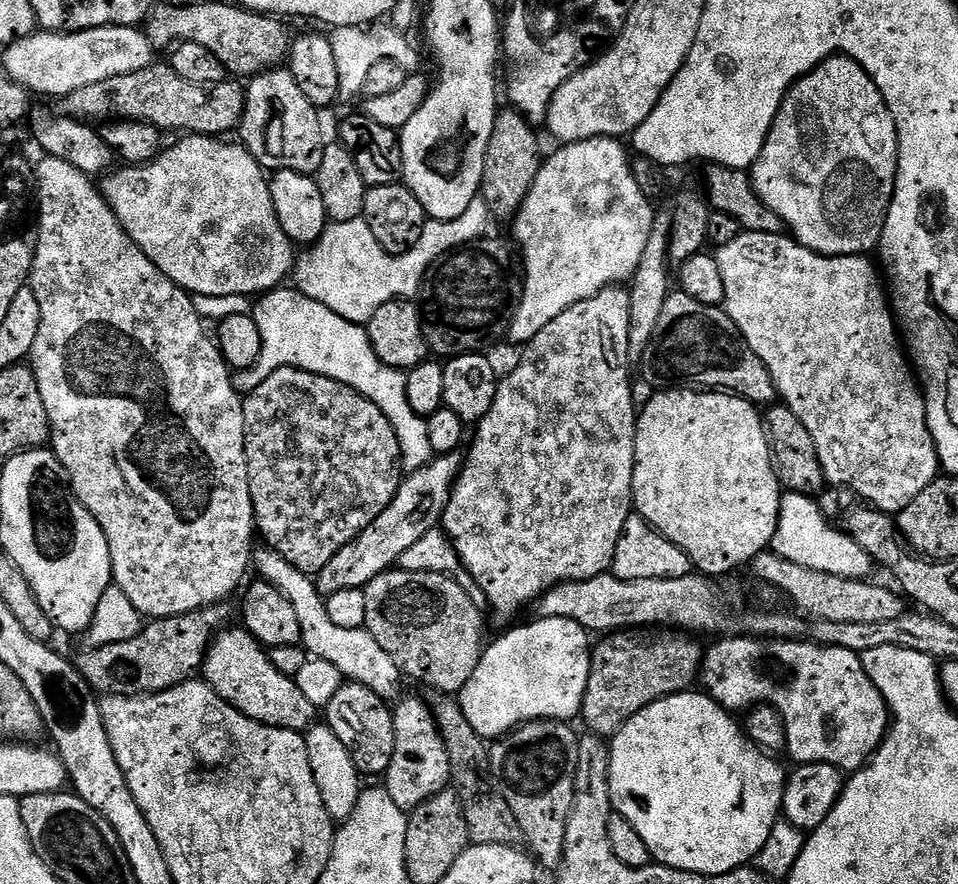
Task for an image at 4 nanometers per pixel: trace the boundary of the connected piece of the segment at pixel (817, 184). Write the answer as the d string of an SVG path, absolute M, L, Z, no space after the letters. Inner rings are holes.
M837 54L793 84L750 175L754 190L782 218L792 239L823 256L863 256L879 245L884 233L899 157L896 123L878 86L858 62Z

